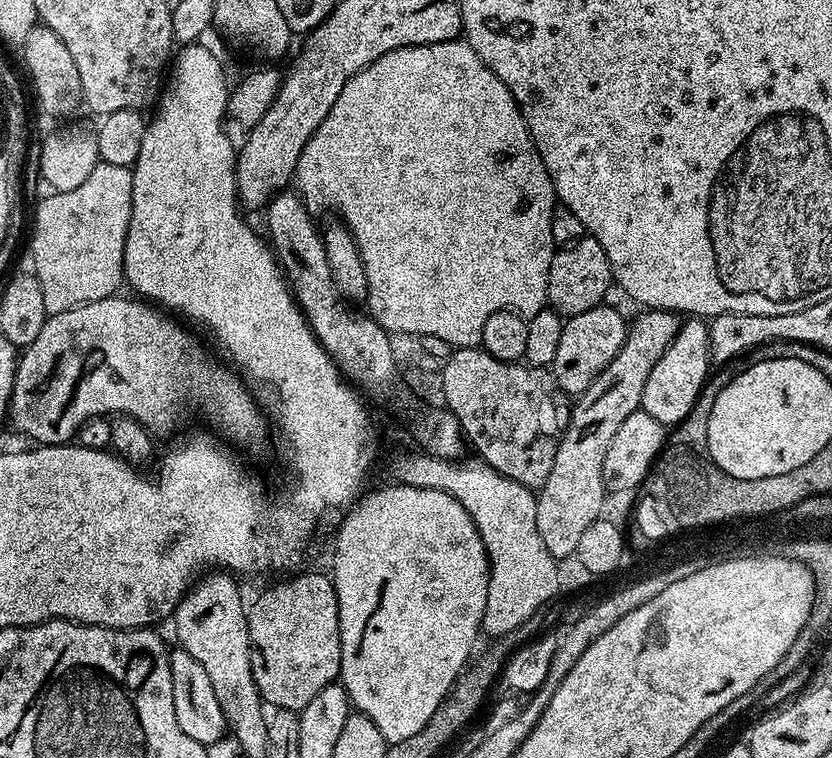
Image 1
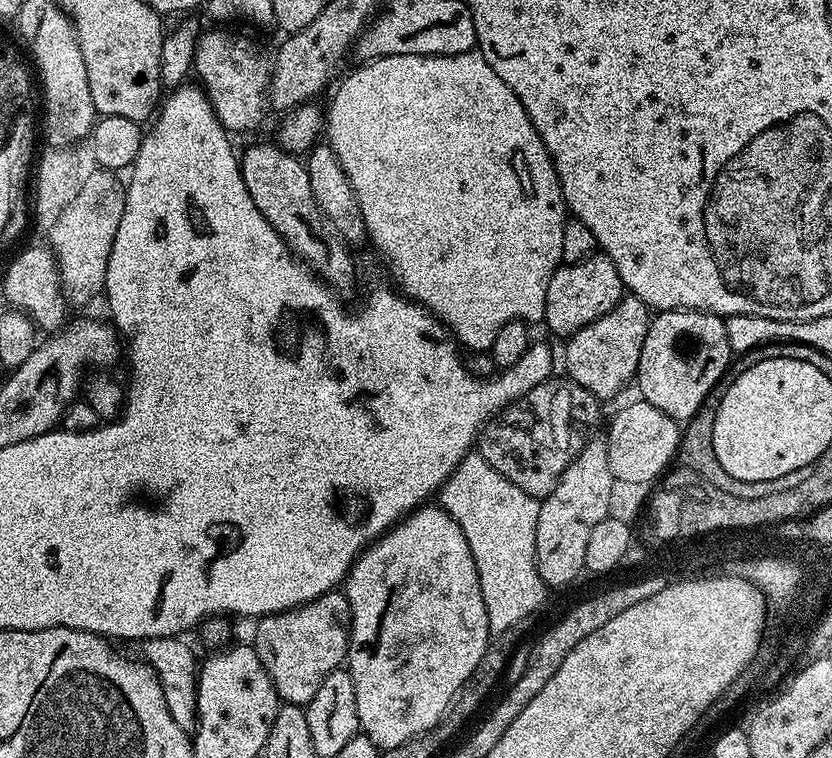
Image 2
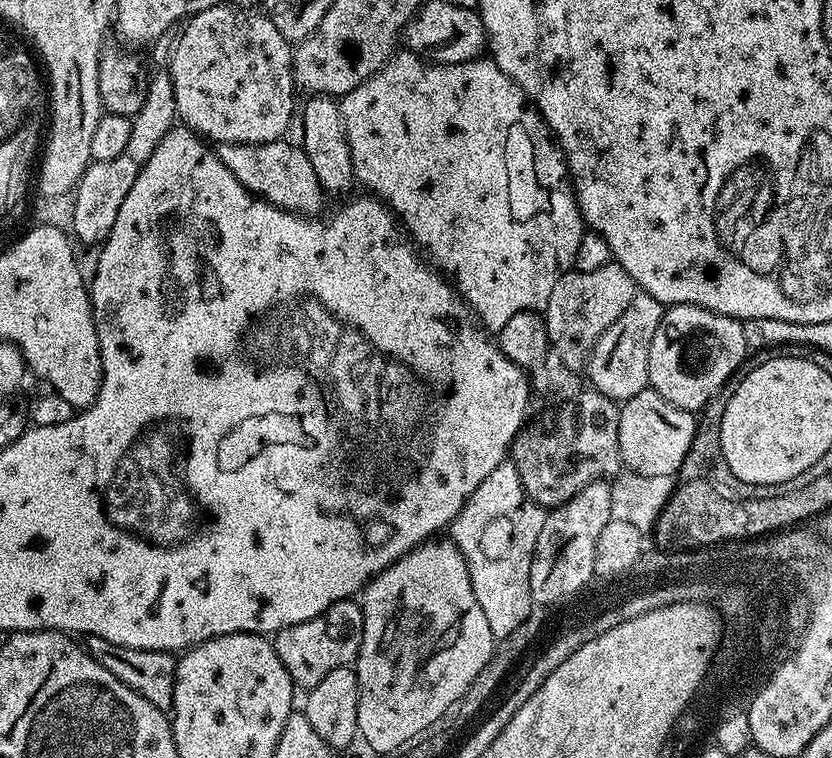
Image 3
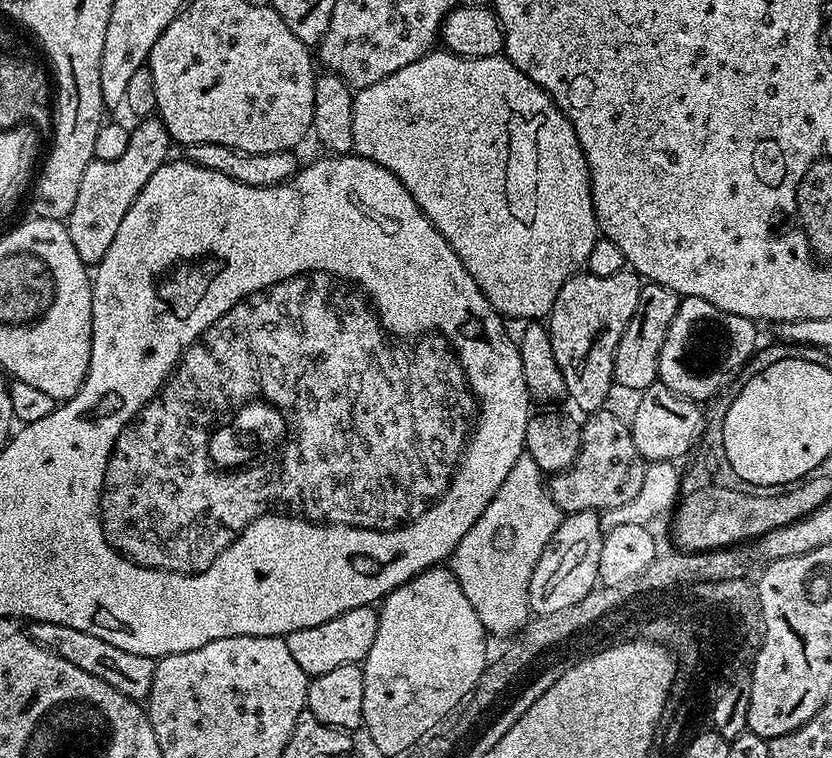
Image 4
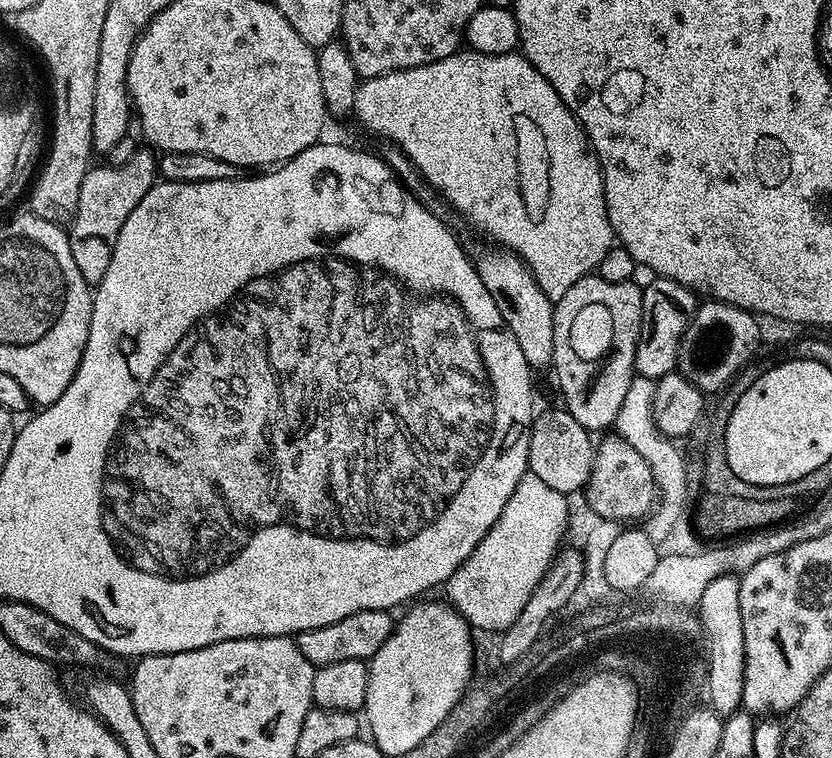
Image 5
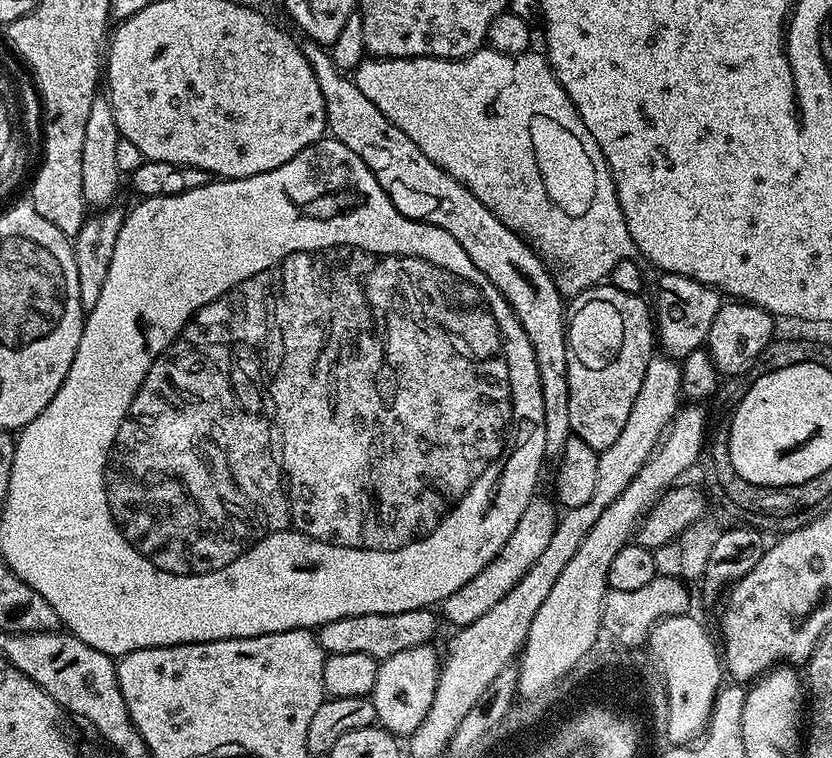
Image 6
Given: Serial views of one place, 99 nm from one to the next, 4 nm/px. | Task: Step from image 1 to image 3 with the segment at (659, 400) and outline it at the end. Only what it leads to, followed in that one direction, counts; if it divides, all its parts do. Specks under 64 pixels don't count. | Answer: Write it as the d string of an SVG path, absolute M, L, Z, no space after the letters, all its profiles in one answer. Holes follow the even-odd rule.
M674 304L665 311L662 322L658 330L654 330L654 338L650 342L648 383L658 394L662 394L662 398L666 398L666 402L678 406L684 412L696 414L724 388L723 384L736 371L741 371L749 352L748 339L741 321L700 308L696 304Z

